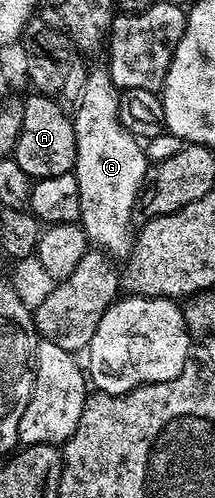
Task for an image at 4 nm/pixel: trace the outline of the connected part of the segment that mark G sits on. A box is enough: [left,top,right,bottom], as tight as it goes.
[74,69,147,256]

